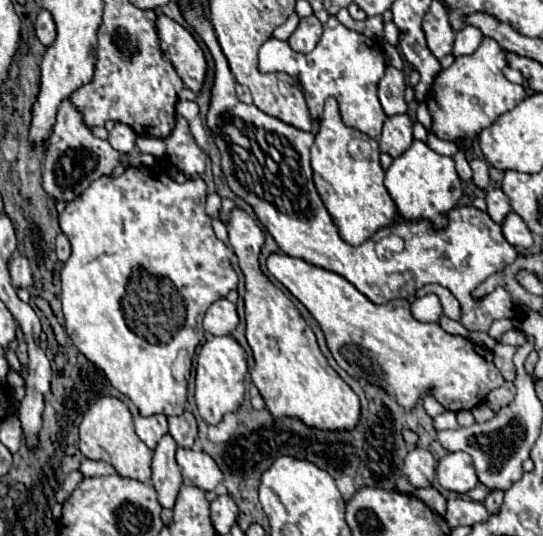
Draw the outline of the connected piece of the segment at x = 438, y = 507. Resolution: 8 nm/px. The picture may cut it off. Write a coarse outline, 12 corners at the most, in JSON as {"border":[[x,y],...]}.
{"border":[[417,488],[415,496],[433,512],[445,514],[447,500],[433,488]]}

